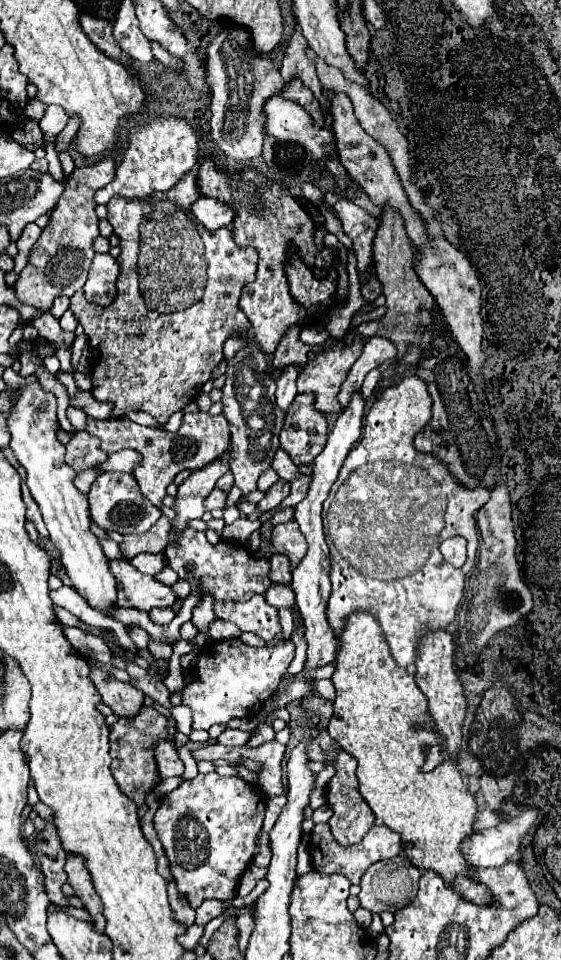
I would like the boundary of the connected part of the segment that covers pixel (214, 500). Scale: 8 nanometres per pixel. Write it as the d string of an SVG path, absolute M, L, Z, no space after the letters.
M212 490L212 492L208 494L208 498L204 500L206 512L212 512L212 510L224 510L224 508L226 508L226 498L228 498L228 494Z

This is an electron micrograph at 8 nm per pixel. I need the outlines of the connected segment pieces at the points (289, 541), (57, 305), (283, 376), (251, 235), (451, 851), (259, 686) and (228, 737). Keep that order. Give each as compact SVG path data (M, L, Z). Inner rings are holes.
M296 520L274 526L270 542L272 542L272 546L278 554L284 554L286 558L290 558L292 568L296 568L300 564L300 560L304 558L304 554L308 550L306 538L300 534L300 528L296 526Z
M56 296L56 298L54 298L54 304L52 304L52 308L50 308L50 314L52 314L54 318L60 318L60 316L68 310L68 304L70 304L70 300L68 300L66 296Z
M290 364L290 366L286 366L286 368L280 372L280 376L278 376L278 380L276 380L276 384L278 384L276 402L278 402L278 406L280 406L282 410L288 410L288 406L292 404L292 400L294 400L294 396L296 396L296 392L298 392L298 390L296 390L296 378L298 378L300 370L302 370L300 364Z
M206 160L200 166L198 182L200 182L202 196L222 198L222 202L228 202L230 206L234 206L236 220L232 222L230 228L234 232L236 242L240 242L240 246L250 244L252 248L258 250L258 256L260 256L258 274L256 274L256 280L244 288L244 294L240 298L240 308L252 322L256 340L262 346L262 350L266 350L266 354L272 354L280 338L284 336L284 330L288 330L292 322L300 322L300 318L314 318L320 312L320 308L304 310L302 306L296 306L290 298L288 284L284 278L284 262L288 260L288 250L290 250L288 244L294 244L296 250L304 254L304 262L308 262L308 266L314 266L314 260L316 260L314 224L288 190L284 190L278 184L270 184L266 178L258 176L258 172L254 170L244 170L230 176L216 170L212 160ZM262 184L268 186L268 194L264 196L262 196L262 188L264 188ZM270 196L276 196L276 198L270 198Z
M356 612L346 618L346 626L340 634L340 646L336 654L332 682L336 688L336 700L334 700L334 716L332 722L328 724L328 734L348 754L356 758L358 762L356 776L360 782L358 790L362 798L368 802L368 806L372 808L372 812L376 814L376 818L402 836L402 846L404 846L402 850L414 866L418 866L420 870L432 868L434 872L444 876L446 882L452 882L456 890L460 890L468 900L476 904L490 904L492 894L482 886L470 882L472 868L464 866L464 860L460 858L460 850L458 850L464 836L472 832L474 816L478 812L476 800L468 792L468 786L460 776L458 762L444 762L444 766L438 766L428 774L422 772L424 746L432 742L432 734L424 730L412 730L412 726L414 724L428 726L428 714L424 714L426 698L416 686L414 676L410 676L406 668L400 668L392 658L384 632L378 620L370 612Z
M218 640L206 644L194 664L196 680L182 690L182 704L192 710L192 726L196 730L210 730L214 724L228 724L232 718L258 716L264 702L276 692L292 658L292 640L262 648L250 648L240 640Z
M226 728L226 730L216 738L216 742L218 742L218 744L224 744L224 746L244 746L244 744L248 742L248 738L250 738L248 732Z

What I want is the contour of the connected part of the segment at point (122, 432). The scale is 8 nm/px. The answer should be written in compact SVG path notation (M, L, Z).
M208 412L184 414L182 426L178 428L178 432L166 432L160 428L140 426L128 418L94 420L88 416L86 432L100 438L100 450L104 452L118 452L118 450L130 448L142 456L142 462L134 466L132 476L136 478L142 494L158 508L162 506L166 488L174 482L178 472L182 470L196 472L212 464L214 460L218 460L224 452L228 452L228 422L224 416L210 416Z

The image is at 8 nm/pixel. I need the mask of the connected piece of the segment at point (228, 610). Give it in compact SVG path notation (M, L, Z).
M262 594L252 596L248 602L224 602L214 606L220 620L234 622L242 632L254 632L262 640L274 638L280 632L278 610L270 606Z

